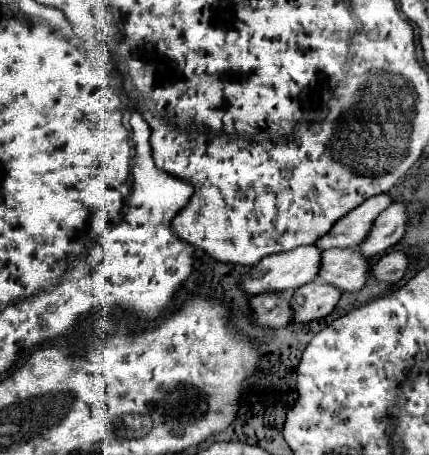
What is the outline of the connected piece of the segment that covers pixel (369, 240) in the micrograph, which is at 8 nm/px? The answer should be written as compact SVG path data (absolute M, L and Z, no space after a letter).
M392 204L388 206L372 224L372 230L368 232L366 240L362 244L358 244L358 250L362 252L362 256L372 258L376 254L386 252L388 248L392 248L404 234L406 230L406 206L404 204Z

